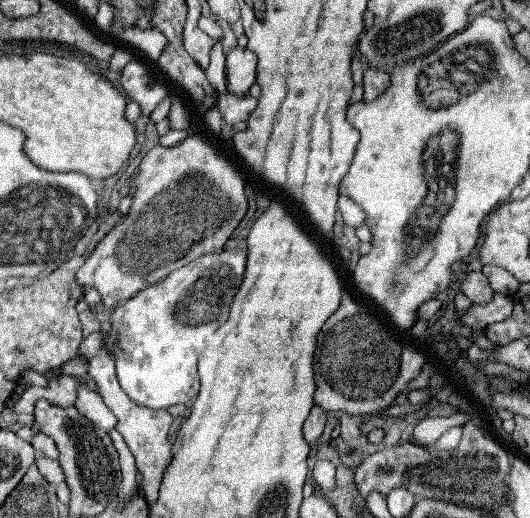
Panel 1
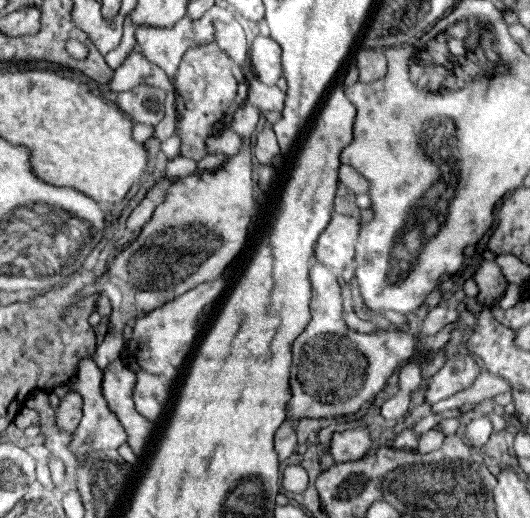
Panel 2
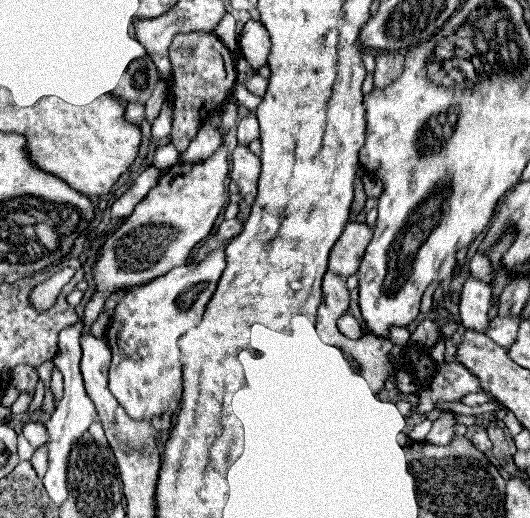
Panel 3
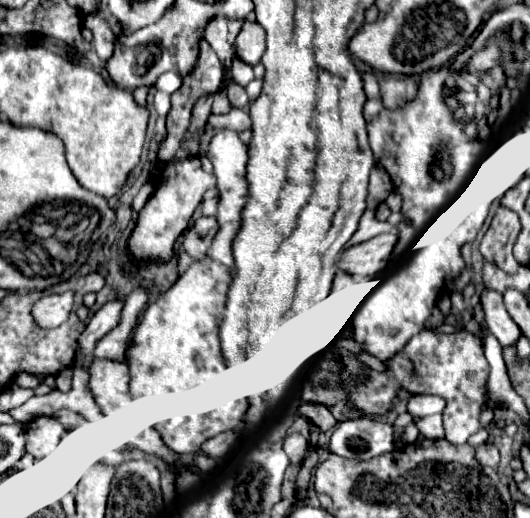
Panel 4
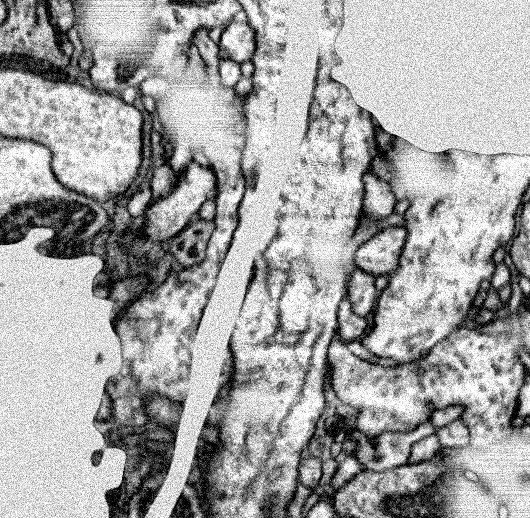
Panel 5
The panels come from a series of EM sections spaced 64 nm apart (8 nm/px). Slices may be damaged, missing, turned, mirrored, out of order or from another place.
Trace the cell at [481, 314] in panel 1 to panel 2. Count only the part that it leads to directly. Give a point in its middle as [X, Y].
[513, 294]

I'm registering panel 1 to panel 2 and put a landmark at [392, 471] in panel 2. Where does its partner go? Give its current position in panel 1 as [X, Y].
[417, 462]

